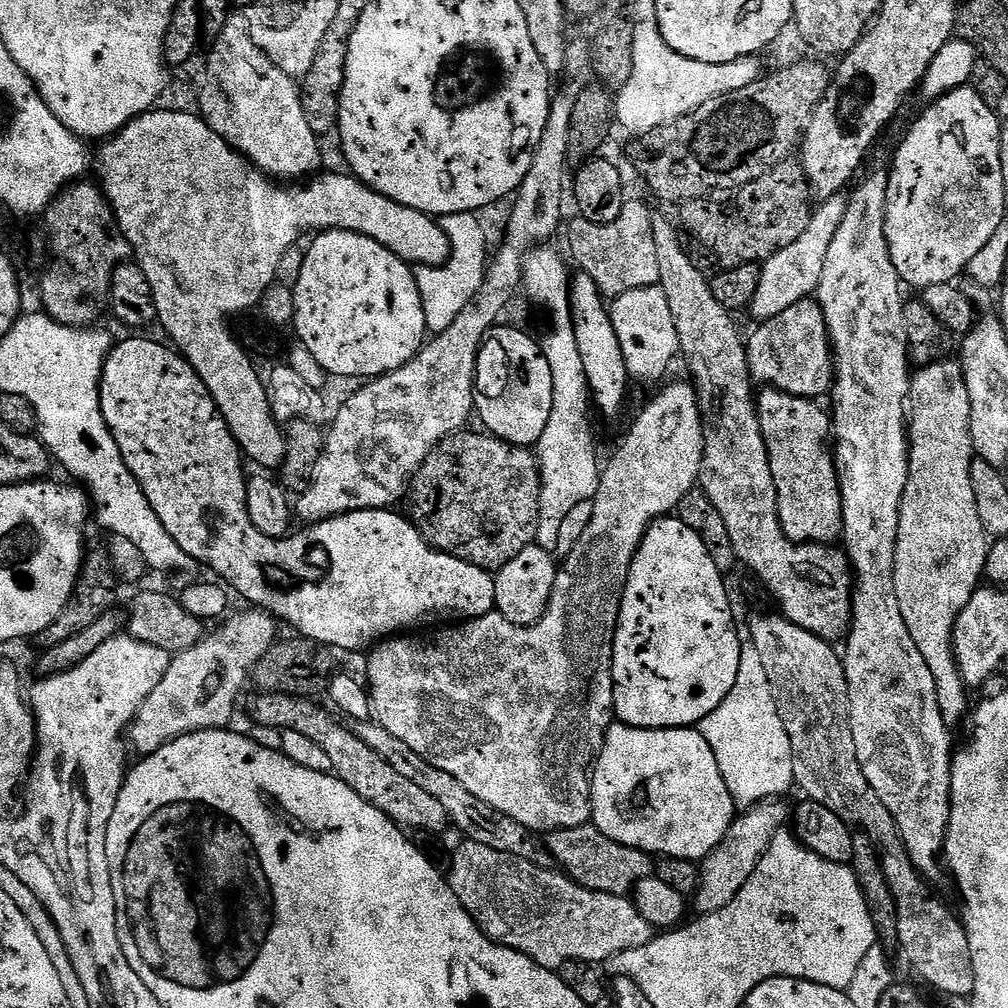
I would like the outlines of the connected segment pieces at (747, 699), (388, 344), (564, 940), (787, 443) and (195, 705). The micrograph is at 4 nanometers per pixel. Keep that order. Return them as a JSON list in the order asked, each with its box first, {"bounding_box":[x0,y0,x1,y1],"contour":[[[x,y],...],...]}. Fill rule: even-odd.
[{"bounding_box":[698,642,794,810],"contour":[[[751,642],[741,643],[738,678],[734,678],[734,690],[726,694],[718,710],[700,720],[698,730],[702,738],[710,742],[710,750],[714,750],[714,758],[718,758],[718,770],[722,770],[722,778],[726,778],[726,790],[730,790],[734,802],[741,809],[747,810],[761,804],[763,800],[783,797],[783,792],[788,787],[793,787],[794,762],[790,738],[786,734],[786,726],[782,726],[782,718],[778,718],[778,706],[770,690],[770,678],[766,678],[766,670],[762,667],[762,658]]]},{"bounding_box":[294,230,429,378],"contour":[[[324,230],[313,240],[316,241],[312,245],[307,245],[304,253],[302,274],[298,278],[294,289],[294,310],[296,311],[296,319],[294,321],[294,329],[296,328],[295,339],[299,343],[304,344],[306,350],[310,350],[310,354],[314,354],[314,358],[318,358],[320,365],[333,377],[364,376],[360,378],[375,378],[385,376],[387,372],[398,370],[406,362],[410,362],[415,358],[420,353],[421,348],[424,347],[429,331],[426,326],[422,294],[418,290],[418,282],[416,281],[413,265],[406,263],[402,258],[398,258],[398,254],[394,254],[389,248],[382,246],[374,238],[366,238],[362,234]]]},{"bounding_box":[446,840,654,970],"contour":[[[473,840],[464,842],[464,845],[456,853],[451,853],[450,867],[447,869],[446,879],[448,885],[454,890],[458,902],[462,902],[462,906],[468,911],[470,918],[474,918],[476,925],[490,939],[496,944],[524,952],[531,960],[538,962],[538,966],[542,966],[543,968],[558,970],[563,964],[571,960],[585,960],[588,964],[600,966],[603,965],[603,960],[604,963],[611,961],[612,957],[618,955],[619,952],[625,952],[638,946],[646,946],[651,942],[654,935],[652,924],[646,922],[646,918],[642,918],[642,914],[638,914],[635,903],[628,896],[615,896],[614,894],[606,894],[605,892],[592,892],[589,888],[583,888],[581,884],[575,884],[563,871],[553,870],[551,867],[539,868],[536,865],[532,865],[530,861],[524,861],[522,858],[514,857],[510,854],[498,853],[497,850],[490,850],[489,846],[482,846]]]},{"bounding_box":[756,387,844,545],"contour":[[[765,387],[756,401],[756,413],[762,426],[762,438],[770,458],[770,470],[774,474],[774,486],[778,494],[778,512],[782,528],[796,544],[835,545],[844,531],[844,503],[840,493],[840,474],[836,457],[830,447],[834,436],[834,420],[827,411],[819,408],[817,401],[803,396],[791,396],[776,388]]]},{"bounding_box":[130,611,278,757],"contour":[[[248,611],[252,612],[240,612],[233,620],[225,619],[213,636],[212,633],[205,635],[190,650],[172,656],[172,664],[162,682],[154,686],[150,698],[144,700],[144,705],[130,725],[131,747],[136,747],[141,757],[157,752],[169,740],[191,732],[228,728],[231,725],[232,711],[236,708],[236,699],[244,683],[247,680],[249,683],[256,663],[278,640],[278,621],[272,613]]]}]

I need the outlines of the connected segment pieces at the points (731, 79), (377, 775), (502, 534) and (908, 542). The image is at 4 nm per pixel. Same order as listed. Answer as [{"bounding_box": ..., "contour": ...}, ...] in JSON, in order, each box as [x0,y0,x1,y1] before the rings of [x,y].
[{"bounding_box":[615,19,761,137],"contour":[[[641,19],[634,30],[633,73],[615,97],[615,119],[619,127],[621,124],[633,137],[645,136],[655,128],[697,112],[713,96],[724,96],[761,79],[760,59],[759,55],[754,55],[725,64],[711,64],[686,58],[662,38],[655,19]]]},{"bounding_box":[252,692,450,834],"contour":[[[260,692],[252,700],[252,720],[256,724],[261,724],[264,728],[280,728],[281,733],[297,732],[302,734],[302,738],[310,738],[322,750],[326,750],[326,755],[330,758],[332,772],[354,794],[366,798],[370,806],[382,810],[405,830],[412,832],[427,832],[437,834],[445,827],[449,827],[450,821],[448,812],[442,810],[442,802],[437,802],[431,794],[426,794],[415,782],[410,782],[410,778],[405,778],[403,774],[398,774],[378,750],[370,750],[362,738],[355,736],[351,727],[346,723],[339,724],[322,705],[316,704],[315,699],[302,696],[283,696],[277,692]]]},{"bounding_box":[406,430,540,574],"contour":[[[461,430],[445,438],[426,462],[422,462],[406,492],[406,512],[424,541],[437,552],[445,552],[495,574],[510,562],[510,558],[518,558],[522,550],[536,543],[540,517],[540,464],[535,451],[527,447],[508,444],[483,431],[468,431]]]},{"bounding_box":[894,358,990,726],"contour":[[[945,358],[938,360],[934,364],[923,365],[912,377],[912,391],[910,393],[910,419],[908,421],[908,481],[902,494],[900,503],[900,513],[898,514],[898,542],[894,550],[894,594],[898,594],[898,610],[902,610],[902,618],[906,622],[906,630],[910,630],[910,638],[914,638],[914,646],[922,653],[922,658],[926,658],[926,666],[930,666],[930,674],[934,674],[936,683],[936,693],[938,694],[938,710],[942,710],[944,723],[955,726],[960,719],[967,717],[970,712],[968,695],[970,689],[964,683],[960,667],[956,661],[956,655],[952,649],[952,635],[957,618],[966,610],[966,602],[975,594],[976,589],[981,587],[986,576],[988,566],[988,550],[990,538],[984,533],[982,518],[978,518],[978,502],[974,502],[974,486],[972,485],[972,461],[974,453],[971,442],[970,430],[970,393],[967,389],[964,370],[955,359]]]}]

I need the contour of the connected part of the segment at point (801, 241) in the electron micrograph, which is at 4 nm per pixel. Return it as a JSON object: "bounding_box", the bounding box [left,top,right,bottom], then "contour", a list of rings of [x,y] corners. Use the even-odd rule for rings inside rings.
{"bounding_box":[751,195,850,322],"contour":[[[847,195],[827,197],[824,204],[812,213],[810,226],[806,226],[806,234],[798,238],[798,242],[790,242],[778,254],[774,254],[769,260],[763,261],[760,269],[760,285],[758,294],[752,299],[751,315],[757,316],[757,321],[763,322],[782,314],[782,310],[790,310],[794,302],[809,299],[815,293],[818,282],[822,278],[822,266],[826,266],[826,254],[830,251],[830,244],[834,242],[834,236],[842,226],[842,222],[848,213],[850,203]]]}

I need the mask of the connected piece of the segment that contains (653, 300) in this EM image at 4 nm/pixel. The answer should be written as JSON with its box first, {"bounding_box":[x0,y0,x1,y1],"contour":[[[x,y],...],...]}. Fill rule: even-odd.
{"bounding_box":[610,288,680,381],"contour":[[[663,288],[630,290],[611,301],[610,311],[618,343],[622,346],[622,358],[626,358],[626,370],[633,381],[660,380],[668,372],[672,359],[680,351],[678,330],[674,330],[674,318],[670,314],[670,302],[666,302]]]}

